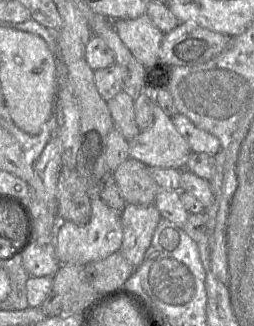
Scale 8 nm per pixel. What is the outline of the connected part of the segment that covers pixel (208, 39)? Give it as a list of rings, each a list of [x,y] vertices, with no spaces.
[[[180,23],[164,34],[158,52],[159,61],[168,66],[203,64],[224,52],[232,37],[211,31],[195,23]]]

